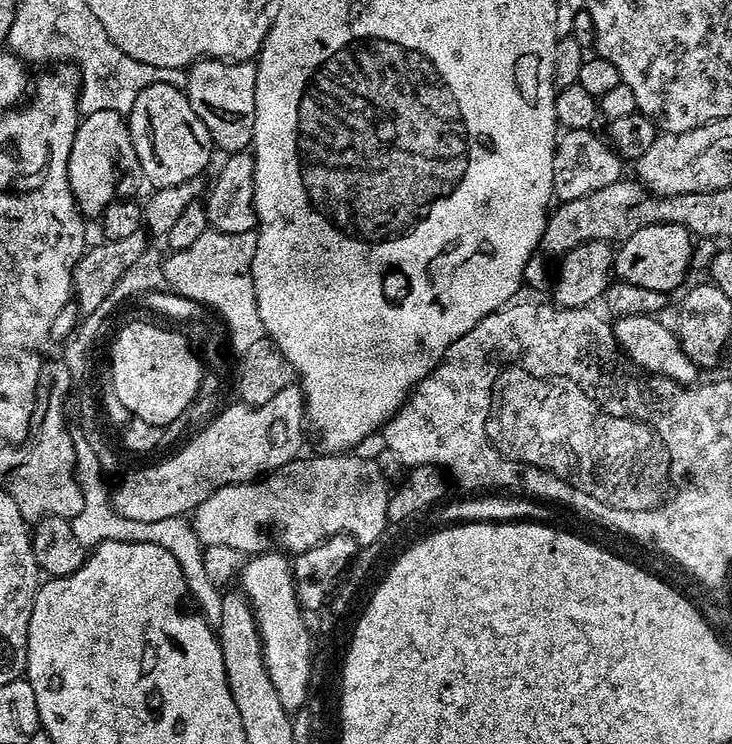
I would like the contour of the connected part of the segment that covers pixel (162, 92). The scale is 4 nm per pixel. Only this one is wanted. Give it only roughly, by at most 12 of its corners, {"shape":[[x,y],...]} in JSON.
{"shape":[[146,86],[126,119],[145,181],[205,175],[214,145],[185,89]]}

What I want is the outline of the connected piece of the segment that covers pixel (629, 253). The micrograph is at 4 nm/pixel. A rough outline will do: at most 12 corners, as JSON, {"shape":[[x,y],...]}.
{"shape":[[651,224],[615,249],[617,277],[675,293],[694,237]]}

